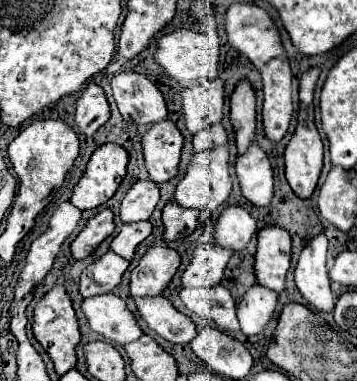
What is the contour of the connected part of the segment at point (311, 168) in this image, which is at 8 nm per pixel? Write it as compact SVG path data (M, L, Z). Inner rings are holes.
M311 67L307 73L303 73L301 81L299 81L299 117L297 117L297 129L291 137L291 141L285 147L283 159L285 159L285 175L287 181L291 185L291 189L295 191L295 195L299 195L301 199L309 199L313 189L317 187L319 175L321 175L321 167L323 167L323 143L319 137L319 131L315 127L315 119L313 119L313 91L315 91L315 83L319 77L319 67Z

